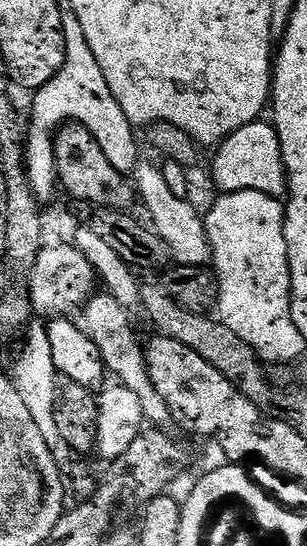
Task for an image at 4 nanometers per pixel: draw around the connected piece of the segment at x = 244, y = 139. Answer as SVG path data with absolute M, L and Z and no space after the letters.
M265 120L253 121L239 128L217 146L212 163L215 183L224 193L238 190L258 190L262 194L280 199L287 194L288 177L275 126Z

